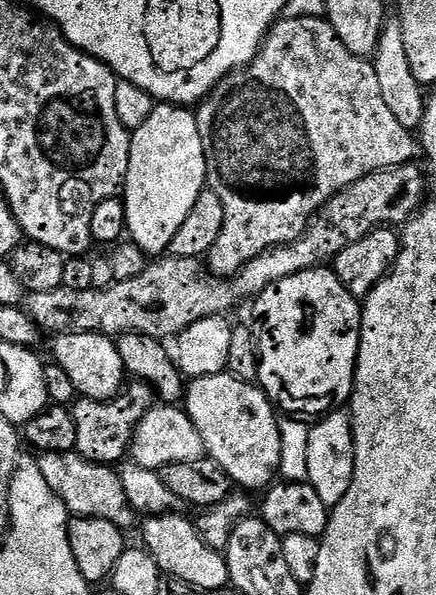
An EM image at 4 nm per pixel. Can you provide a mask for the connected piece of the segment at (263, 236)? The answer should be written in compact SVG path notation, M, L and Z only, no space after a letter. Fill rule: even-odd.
M285 17L278 20L269 30L268 36L265 37L265 41L252 63L242 69L234 70L221 80L208 97L198 104L194 117L196 127L199 129L199 137L203 142L207 189L208 192L219 195L225 216L223 231L219 231L219 239L215 239L215 247L211 247L211 251L207 255L207 269L214 277L231 278L247 263L251 263L251 259L263 255L263 251L276 249L278 245L290 245L292 241L299 239L305 226L309 224L309 220L328 203L331 197L334 197L339 191L343 191L351 183L380 169L408 165L414 160L414 134L400 125L395 116L391 115L379 89L378 76L372 60L356 57L354 53L347 51L347 47L343 47L339 35L335 35L335 31L329 26L325 17Z

